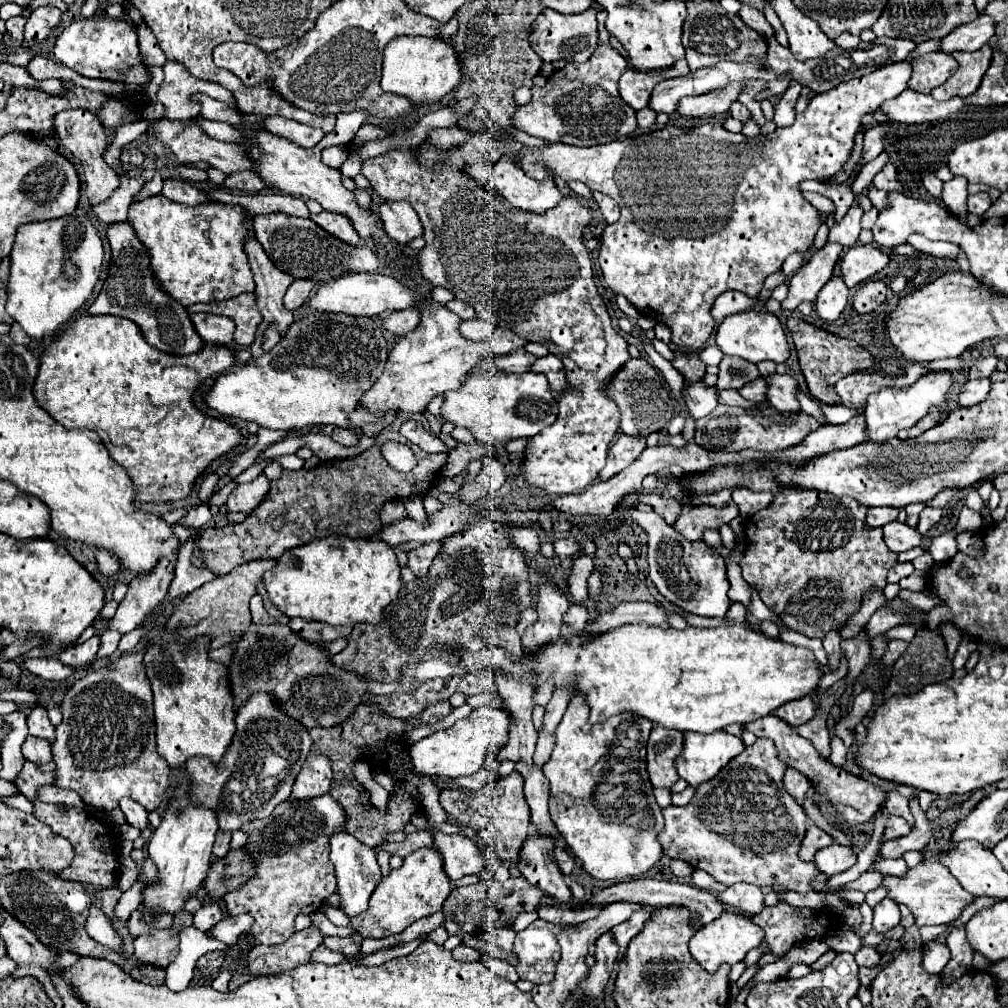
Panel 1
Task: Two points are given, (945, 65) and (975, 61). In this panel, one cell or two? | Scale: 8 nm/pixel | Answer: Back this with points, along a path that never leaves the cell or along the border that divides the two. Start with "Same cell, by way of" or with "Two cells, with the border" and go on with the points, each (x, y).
Two cells, with the border (931, 95), (935, 88), (945, 84), (957, 71), (959, 63), (952, 54)

